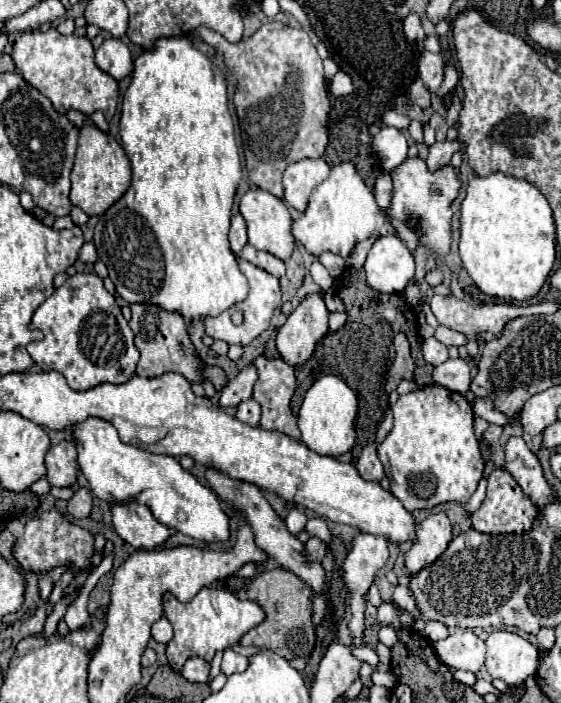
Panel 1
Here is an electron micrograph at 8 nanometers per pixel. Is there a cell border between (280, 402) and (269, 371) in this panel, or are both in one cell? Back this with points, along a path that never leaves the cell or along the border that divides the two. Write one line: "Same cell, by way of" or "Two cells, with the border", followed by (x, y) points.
Same cell, by way of (274, 387)

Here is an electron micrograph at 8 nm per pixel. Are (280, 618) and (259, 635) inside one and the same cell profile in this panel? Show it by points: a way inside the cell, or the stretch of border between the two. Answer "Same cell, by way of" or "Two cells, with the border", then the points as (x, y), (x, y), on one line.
Same cell, by way of (272, 626)

